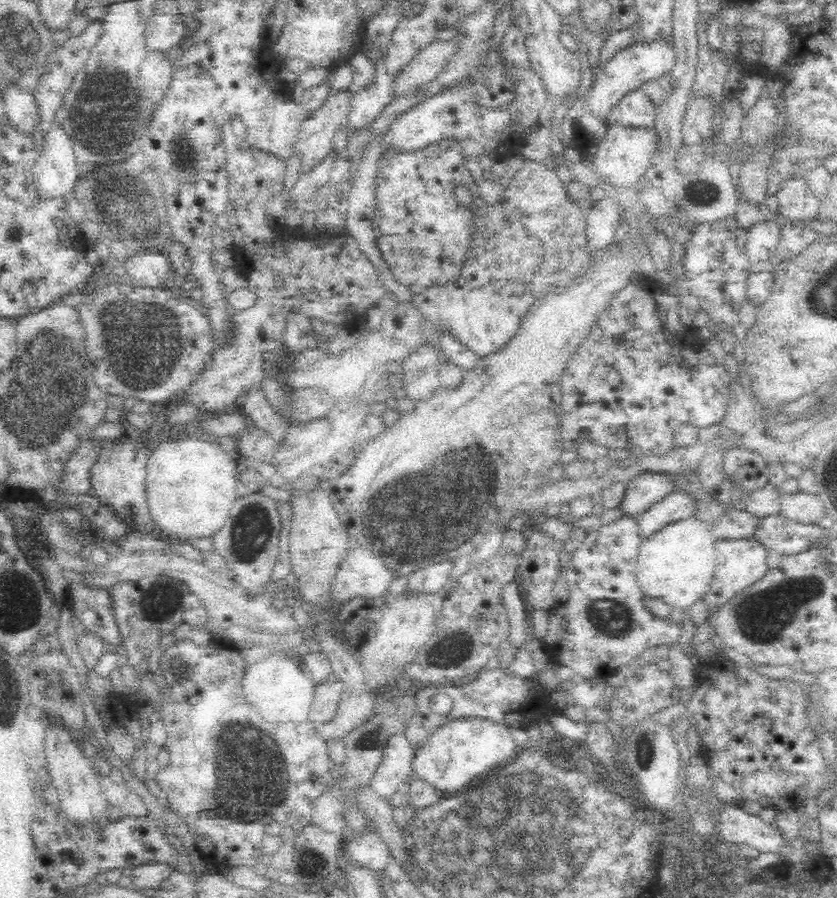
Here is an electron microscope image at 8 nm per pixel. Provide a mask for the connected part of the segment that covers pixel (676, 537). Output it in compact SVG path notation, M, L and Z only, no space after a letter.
M694 516L683 518L641 542L635 563L634 576L643 594L660 599L674 612L686 613L697 608L710 588L716 566L715 543L707 523Z

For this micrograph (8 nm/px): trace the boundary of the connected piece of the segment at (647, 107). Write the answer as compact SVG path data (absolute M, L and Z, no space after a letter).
M636 89L620 99L607 122L633 129L650 130L655 124L654 104L642 91Z

